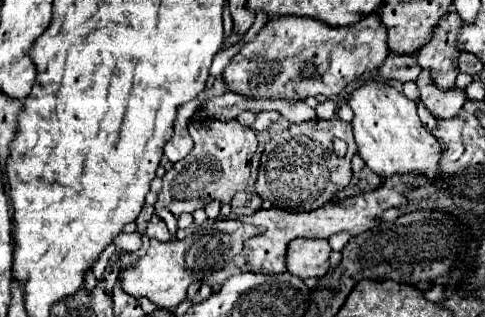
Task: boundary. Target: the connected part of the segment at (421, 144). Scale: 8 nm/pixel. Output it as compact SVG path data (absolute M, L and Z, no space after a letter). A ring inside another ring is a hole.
M369 80L361 88L353 90L347 104L355 114L351 124L357 152L375 174L381 178L389 178L395 172L423 172L429 178L437 176L441 146L421 124L413 100L385 82Z

